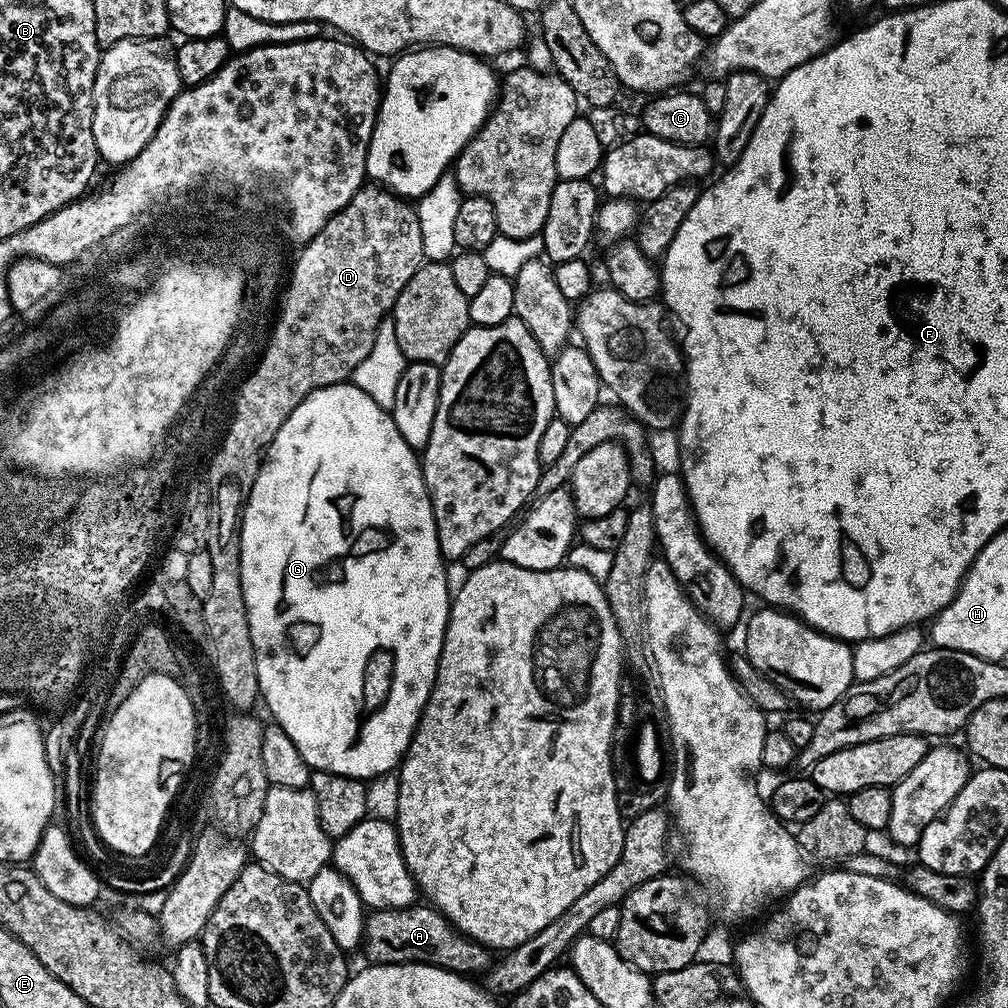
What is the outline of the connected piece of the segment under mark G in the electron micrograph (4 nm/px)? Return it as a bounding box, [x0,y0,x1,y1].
[240,382,450,782]

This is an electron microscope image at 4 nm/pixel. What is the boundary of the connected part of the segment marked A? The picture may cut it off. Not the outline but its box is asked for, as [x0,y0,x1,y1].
[362,907,494,978]

